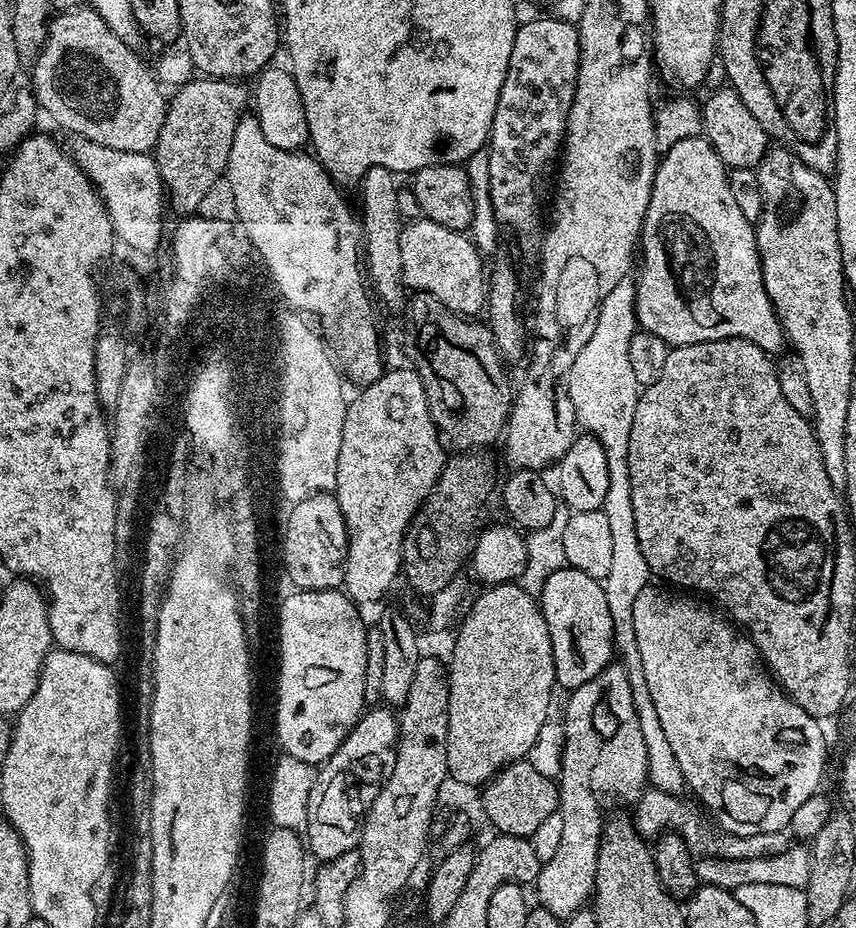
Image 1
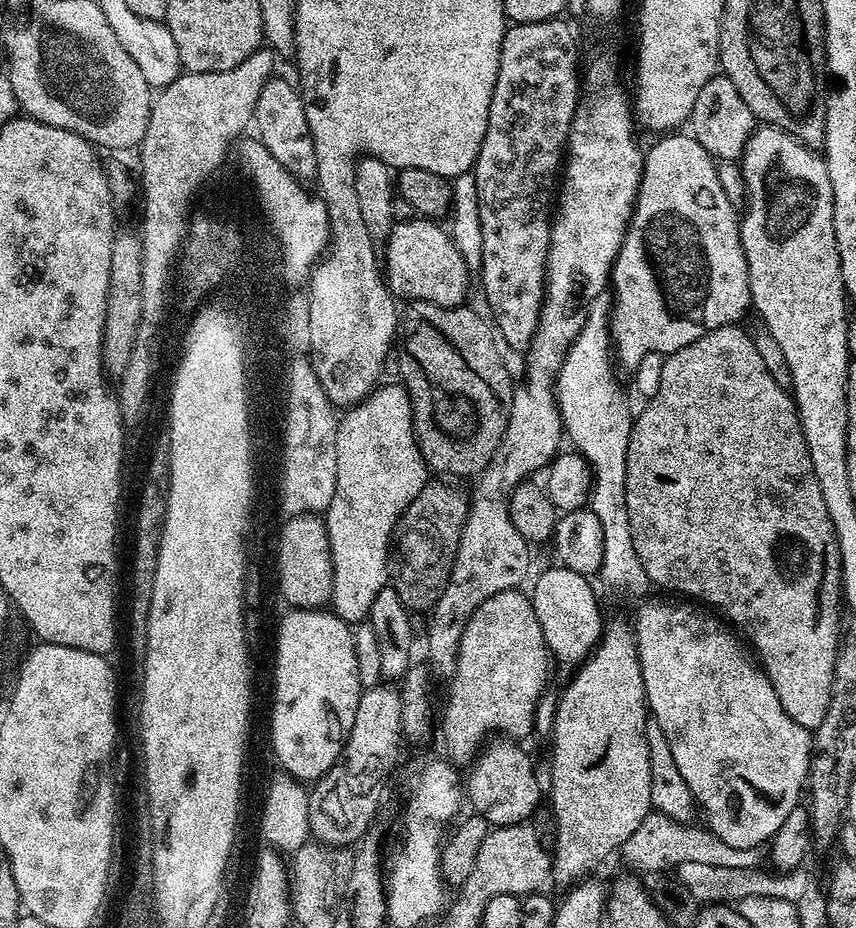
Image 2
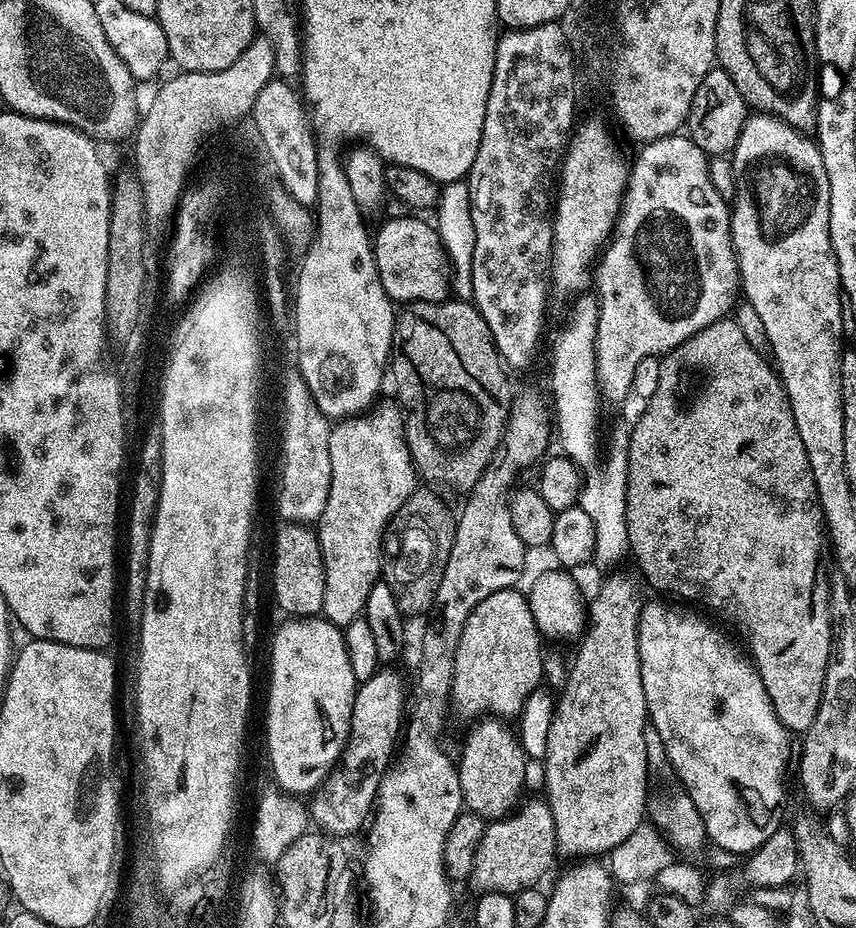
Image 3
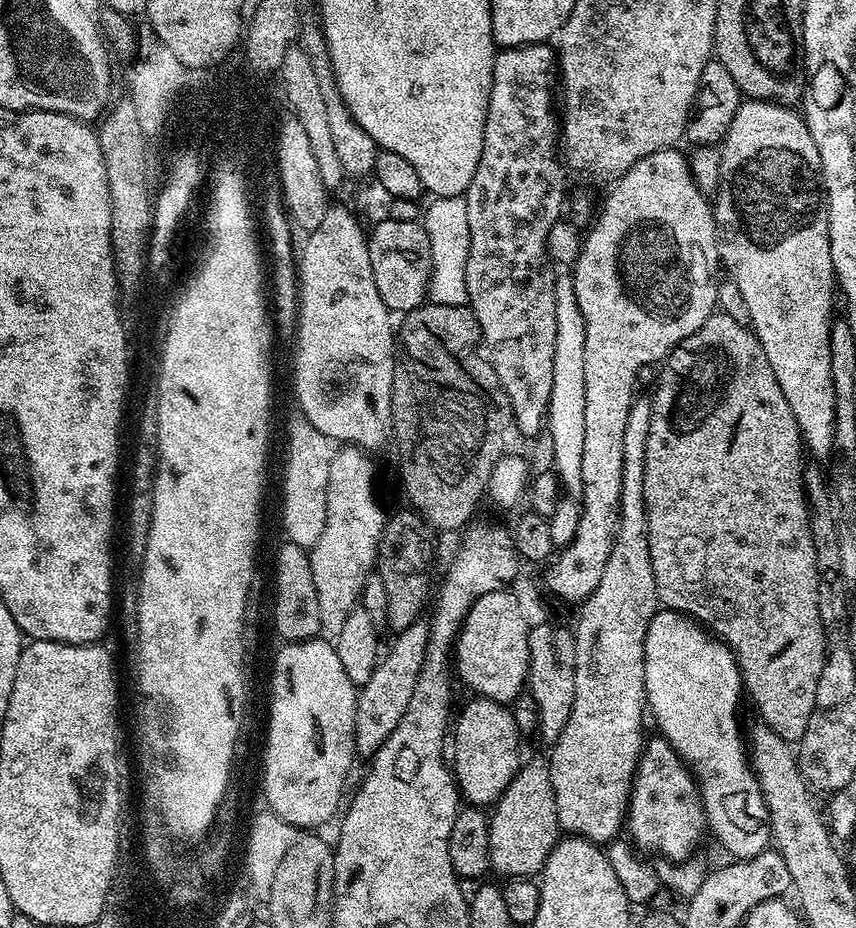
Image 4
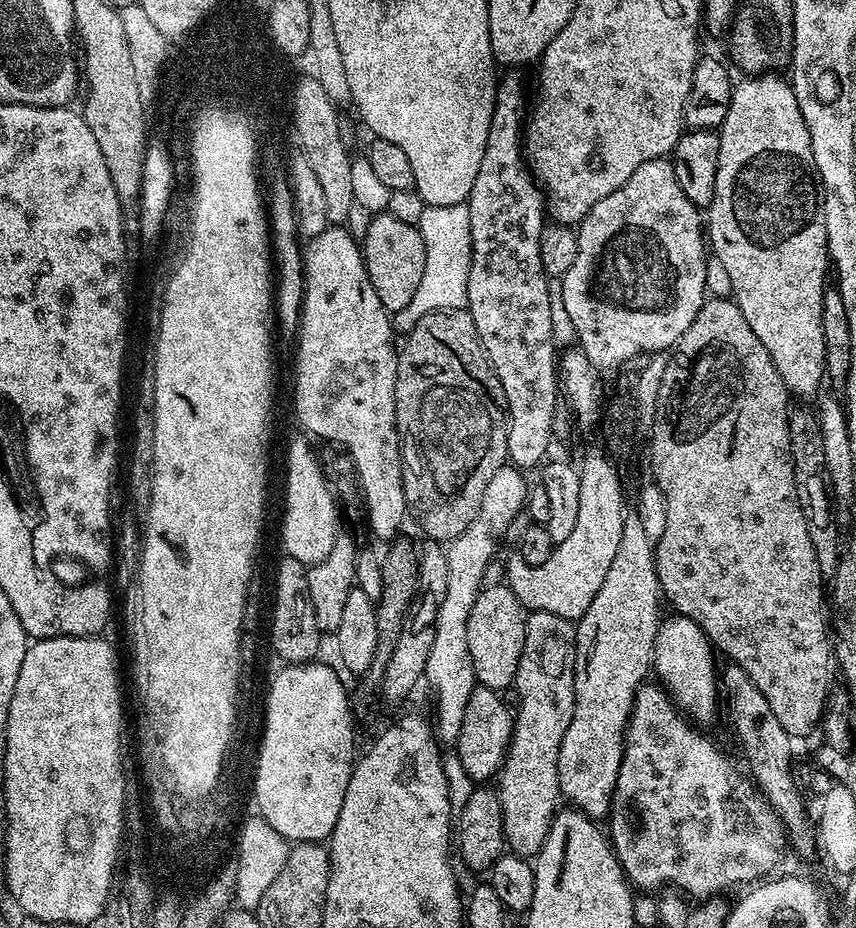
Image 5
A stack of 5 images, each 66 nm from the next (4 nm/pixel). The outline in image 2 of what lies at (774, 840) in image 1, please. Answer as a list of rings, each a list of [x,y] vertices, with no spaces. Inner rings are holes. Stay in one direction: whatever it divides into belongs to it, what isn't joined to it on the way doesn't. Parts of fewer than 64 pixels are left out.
[[[653,810],[648,812],[638,829],[634,830],[624,843],[620,849],[621,855],[624,855],[630,865],[648,872],[664,870],[670,866],[677,868],[684,862],[746,869],[760,868],[765,863],[766,850],[763,845],[744,848],[730,846],[714,835],[711,829],[702,828],[698,836],[690,829],[687,825],[679,824],[676,820]]]

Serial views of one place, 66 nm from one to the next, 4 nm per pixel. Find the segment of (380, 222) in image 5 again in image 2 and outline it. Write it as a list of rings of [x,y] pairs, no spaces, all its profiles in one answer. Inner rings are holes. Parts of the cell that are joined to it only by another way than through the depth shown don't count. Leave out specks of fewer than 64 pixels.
[[[432,218],[399,221],[387,238],[382,268],[389,289],[397,297],[411,297],[413,288],[415,299],[428,300],[443,308],[458,308],[465,303],[464,295],[468,292],[468,264],[451,235],[436,224],[439,223]]]

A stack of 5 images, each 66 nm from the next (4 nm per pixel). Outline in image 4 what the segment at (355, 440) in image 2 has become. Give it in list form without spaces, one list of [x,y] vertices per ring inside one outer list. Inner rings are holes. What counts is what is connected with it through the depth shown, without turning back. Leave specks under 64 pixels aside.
[[[345,443],[343,446],[331,453],[329,462],[329,484],[326,486],[326,522],[322,536],[318,538],[318,544],[314,546],[309,558],[312,559],[310,570],[314,574],[314,590],[318,590],[318,618],[320,619],[320,627],[325,633],[335,634],[338,630],[342,630],[342,625],[346,622],[346,614],[350,614],[350,610],[360,604],[360,595],[364,589],[364,583],[368,576],[373,575],[374,569],[377,567],[377,541],[381,533],[384,531],[386,523],[386,513],[376,505],[376,468],[372,465],[371,455],[366,454],[365,449],[357,448],[354,444]]]

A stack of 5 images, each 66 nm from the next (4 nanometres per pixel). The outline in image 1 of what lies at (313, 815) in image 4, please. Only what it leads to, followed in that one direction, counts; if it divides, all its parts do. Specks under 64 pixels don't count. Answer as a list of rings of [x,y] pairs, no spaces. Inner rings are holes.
[[[296,590],[291,593],[293,596],[283,598],[279,605],[280,629],[279,635],[282,638],[282,682],[274,689],[276,696],[276,736],[280,739],[280,744],[287,755],[304,756],[303,760],[308,760],[313,766],[319,766],[328,760],[342,746],[342,742],[350,734],[350,730],[364,715],[366,711],[366,634],[368,628],[364,620],[360,617],[361,609],[352,603],[352,600],[340,590],[331,592],[306,592]]]

